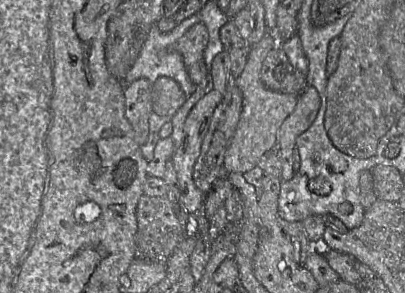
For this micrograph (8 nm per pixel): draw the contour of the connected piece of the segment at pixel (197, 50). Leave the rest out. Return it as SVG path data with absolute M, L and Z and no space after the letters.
M198 23L190 27L176 44L176 49L182 56L188 76L197 86L208 86L209 71L203 59L208 39L206 27Z

